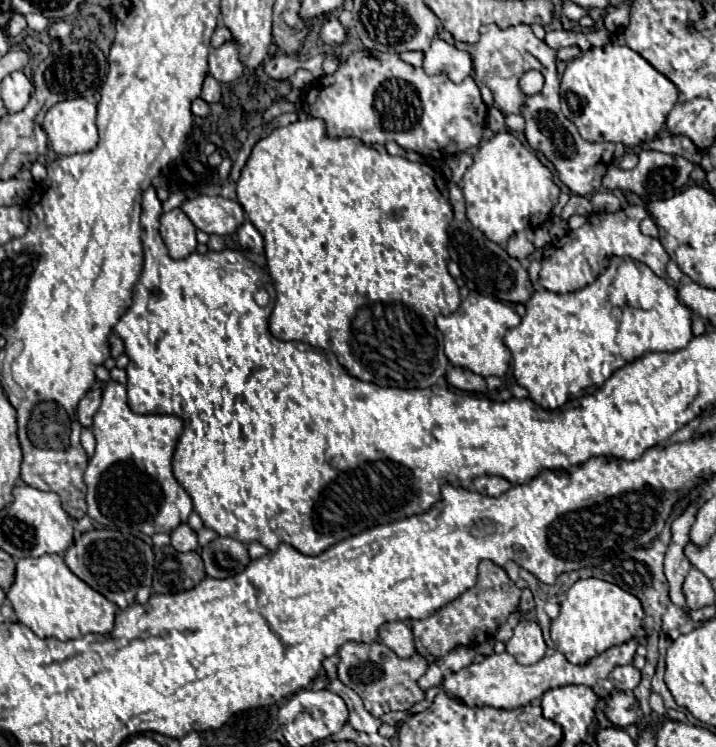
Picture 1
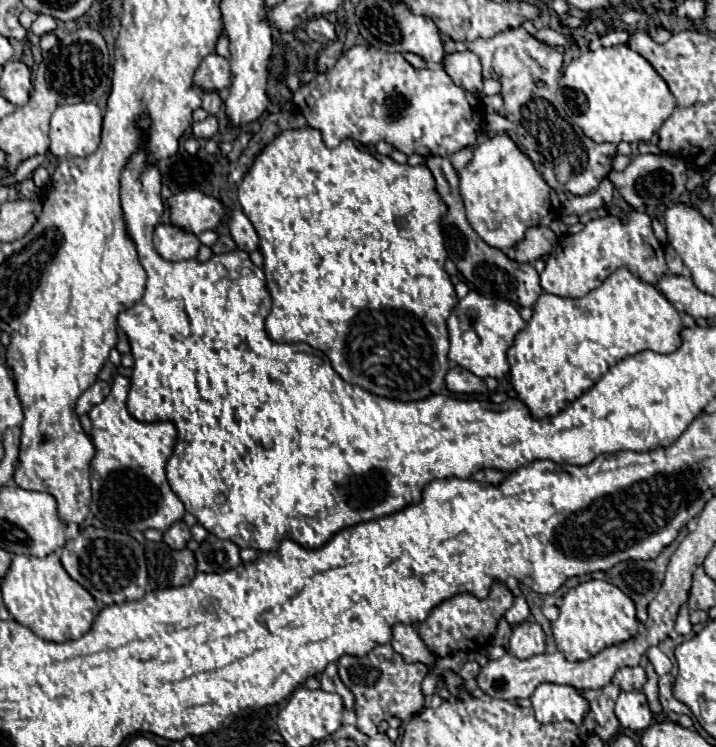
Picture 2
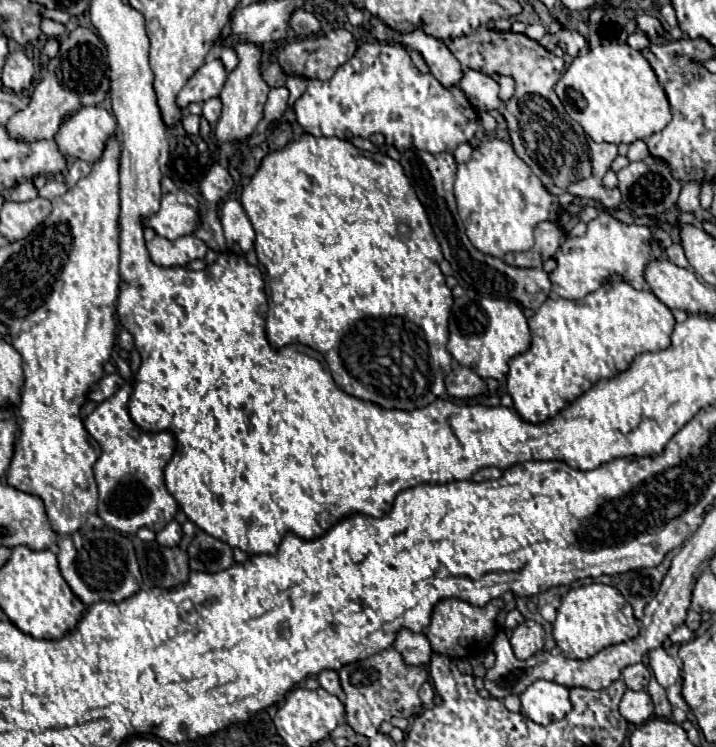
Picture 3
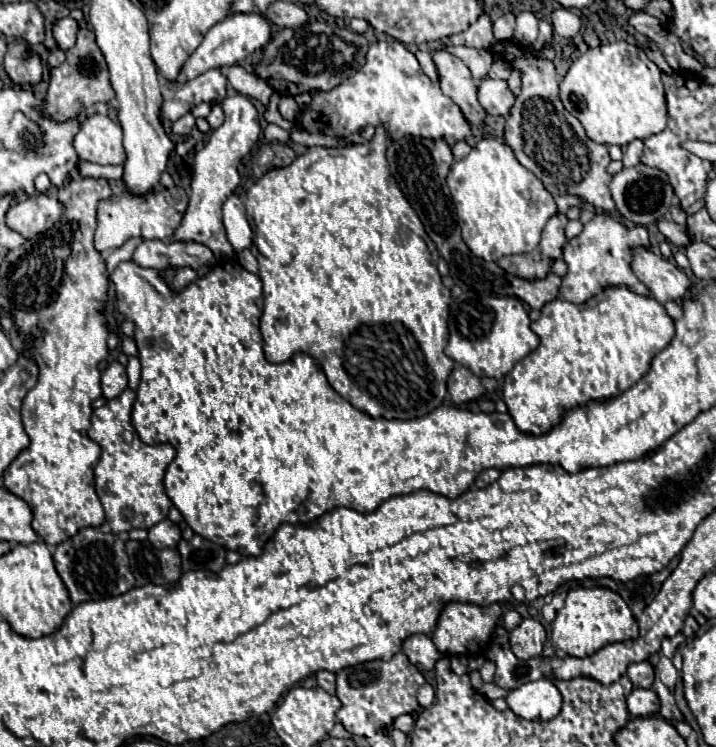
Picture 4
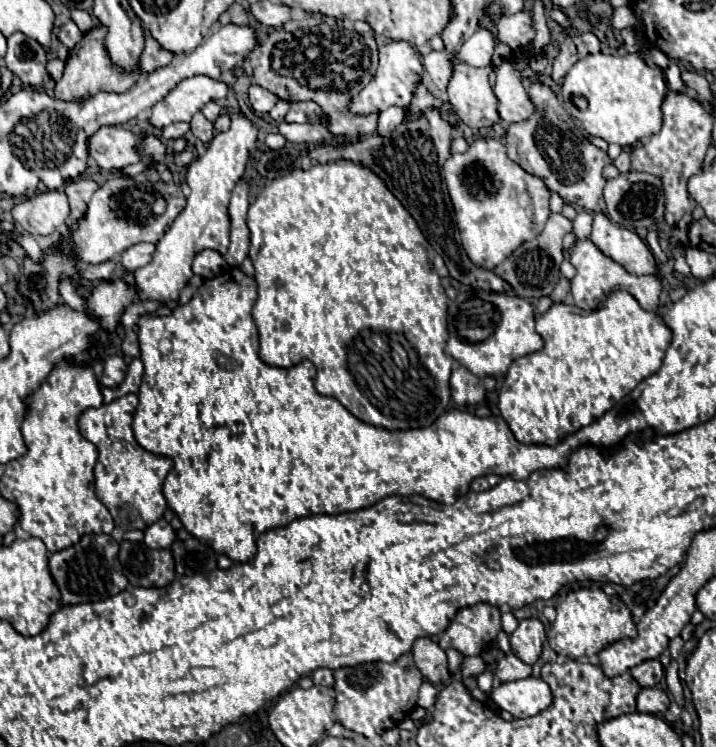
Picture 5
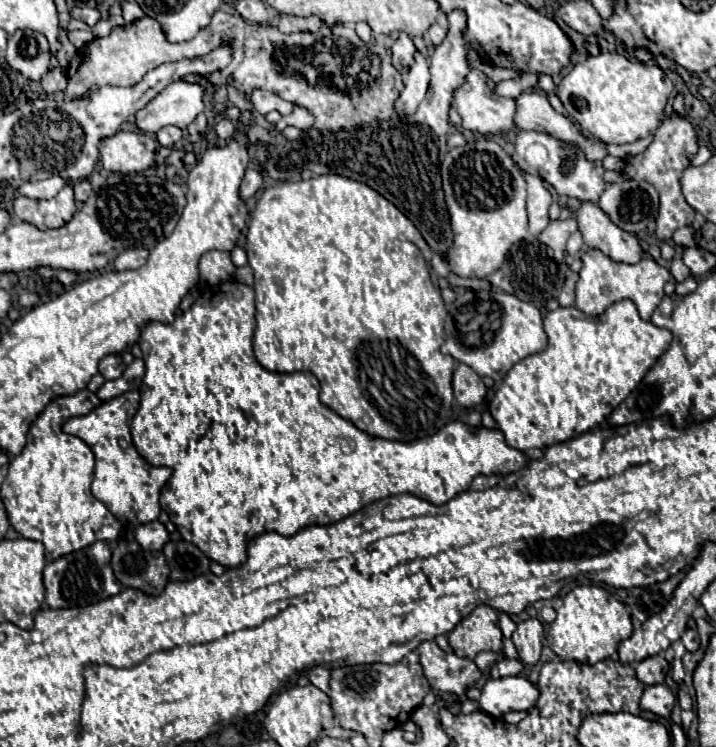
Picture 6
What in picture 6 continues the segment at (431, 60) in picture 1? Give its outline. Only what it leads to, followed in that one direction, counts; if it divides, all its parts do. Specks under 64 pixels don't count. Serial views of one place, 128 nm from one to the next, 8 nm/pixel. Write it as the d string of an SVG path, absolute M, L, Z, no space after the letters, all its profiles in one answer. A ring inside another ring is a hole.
M522 92L516 102L516 114L514 122L522 130L538 130L538 132L548 132L550 136L556 136L562 142L572 142L580 148L584 148L588 160L602 160L604 158L604 144L592 138L586 138L578 128L558 114L546 96L538 92Z

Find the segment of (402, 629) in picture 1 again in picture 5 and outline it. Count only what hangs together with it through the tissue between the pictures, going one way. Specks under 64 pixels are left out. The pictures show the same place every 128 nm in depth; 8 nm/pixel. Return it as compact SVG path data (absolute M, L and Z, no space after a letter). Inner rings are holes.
M418 638L412 646L412 656L414 656L414 664L418 666L418 670L434 686L448 684L448 680L452 680L452 674L446 664L446 654L434 640Z

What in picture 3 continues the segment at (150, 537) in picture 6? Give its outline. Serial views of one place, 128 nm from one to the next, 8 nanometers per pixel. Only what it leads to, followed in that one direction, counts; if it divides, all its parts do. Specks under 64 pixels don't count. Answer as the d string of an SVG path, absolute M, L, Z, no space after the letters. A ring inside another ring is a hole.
M176 520L166 524L166 528L156 534L156 542L164 544L164 546L176 546L180 542L180 538L182 538L182 528Z

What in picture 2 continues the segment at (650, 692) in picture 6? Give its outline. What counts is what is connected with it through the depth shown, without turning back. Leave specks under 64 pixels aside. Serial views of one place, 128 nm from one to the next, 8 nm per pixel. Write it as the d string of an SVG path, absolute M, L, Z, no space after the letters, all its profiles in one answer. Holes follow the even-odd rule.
M620 692L616 700L616 718L624 728L644 730L652 720L646 696L642 692Z

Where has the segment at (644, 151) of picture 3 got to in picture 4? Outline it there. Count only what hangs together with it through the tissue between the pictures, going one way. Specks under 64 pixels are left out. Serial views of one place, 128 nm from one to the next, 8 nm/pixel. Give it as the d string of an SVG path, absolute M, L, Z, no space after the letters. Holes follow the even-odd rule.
M634 140L634 142L630 142L630 144L624 148L624 158L622 158L622 162L624 162L624 166L626 166L626 168L636 166L636 164L640 162L642 148L644 148L642 140Z

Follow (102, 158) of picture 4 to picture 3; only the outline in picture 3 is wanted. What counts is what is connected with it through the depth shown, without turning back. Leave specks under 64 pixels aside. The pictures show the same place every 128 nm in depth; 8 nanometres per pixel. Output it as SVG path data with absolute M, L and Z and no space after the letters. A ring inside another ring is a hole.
M82 106L70 116L64 116L58 132L56 146L66 158L80 158L94 164L106 146L106 140L116 132L116 120L100 106Z

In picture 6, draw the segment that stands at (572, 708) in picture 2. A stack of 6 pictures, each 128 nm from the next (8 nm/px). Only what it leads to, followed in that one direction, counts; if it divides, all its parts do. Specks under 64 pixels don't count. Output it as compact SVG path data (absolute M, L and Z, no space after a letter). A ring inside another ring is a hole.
M508 676L500 680L488 680L482 688L480 708L494 718L512 710L532 710L538 702L540 690L524 676Z

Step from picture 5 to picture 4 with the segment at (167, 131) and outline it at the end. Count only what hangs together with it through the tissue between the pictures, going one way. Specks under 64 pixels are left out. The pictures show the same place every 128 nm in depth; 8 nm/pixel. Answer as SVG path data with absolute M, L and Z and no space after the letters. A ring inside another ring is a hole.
M184 114L182 118L178 118L178 120L174 122L172 132L174 132L174 134L182 134L182 136L186 136L186 134L192 132L194 126L196 126L196 118L194 118L192 114Z

